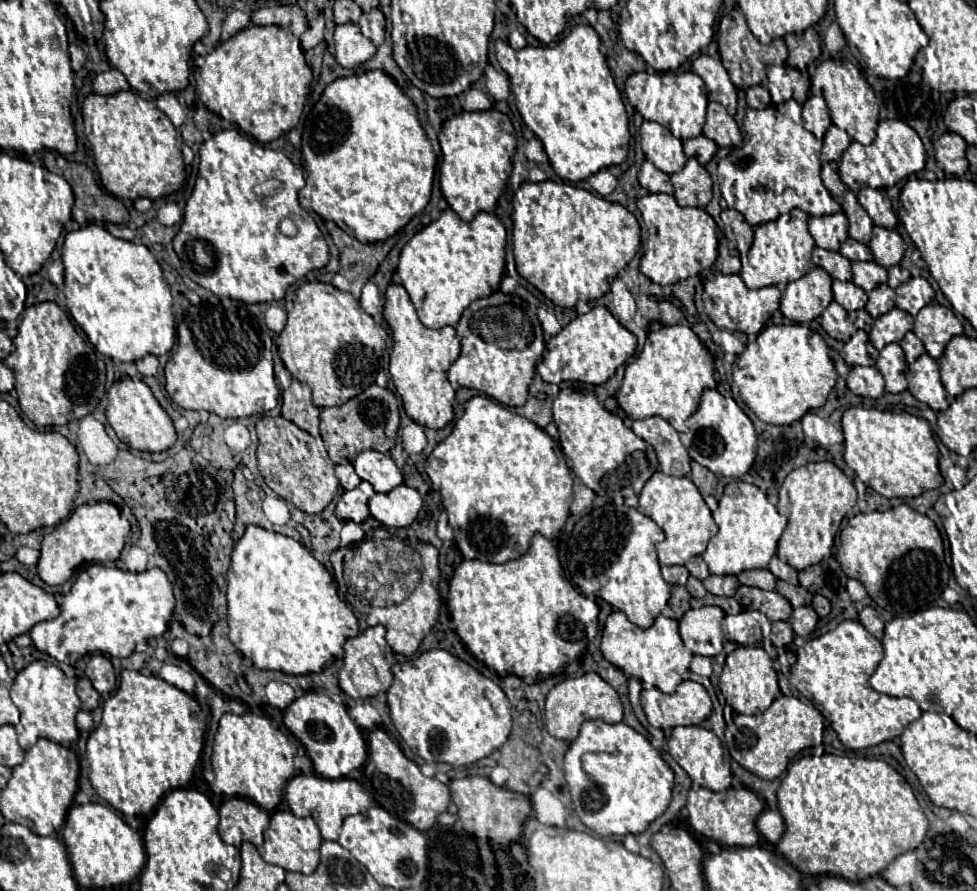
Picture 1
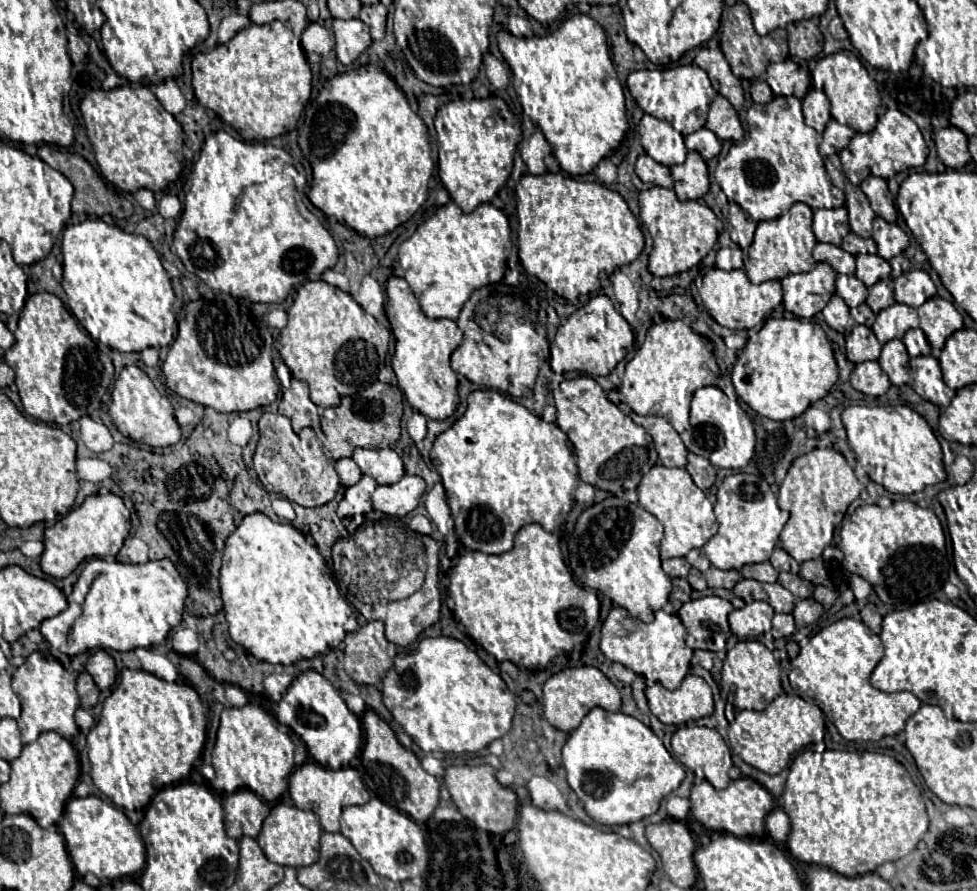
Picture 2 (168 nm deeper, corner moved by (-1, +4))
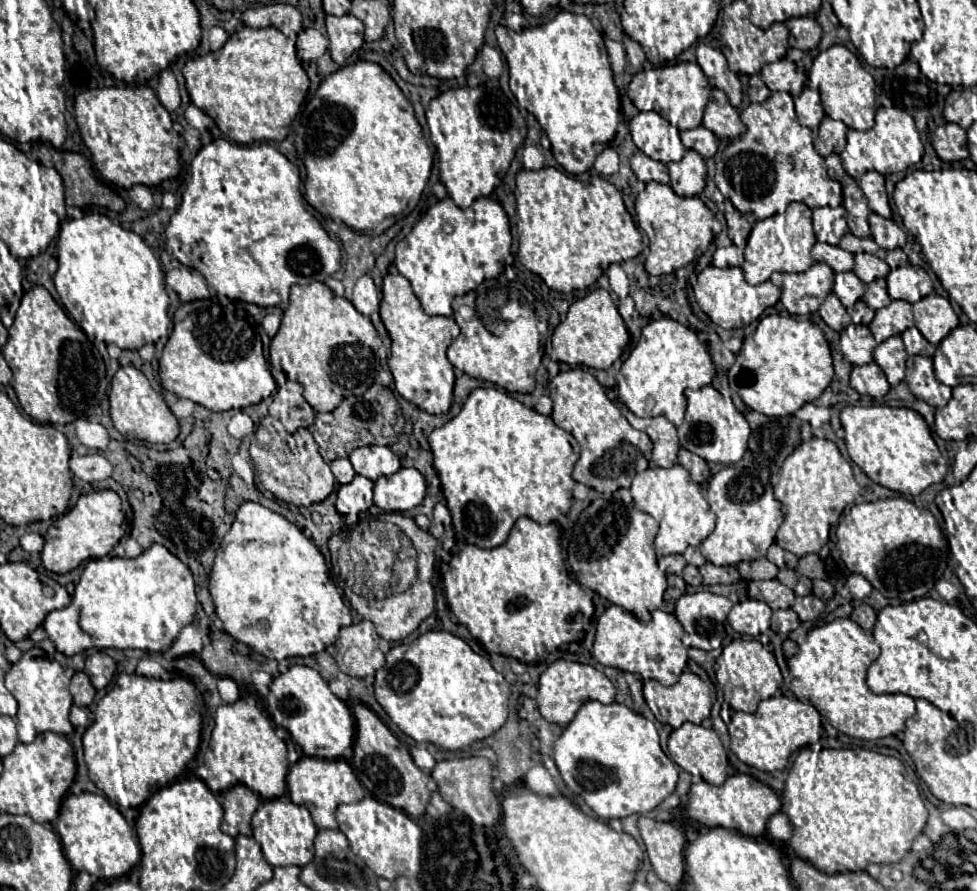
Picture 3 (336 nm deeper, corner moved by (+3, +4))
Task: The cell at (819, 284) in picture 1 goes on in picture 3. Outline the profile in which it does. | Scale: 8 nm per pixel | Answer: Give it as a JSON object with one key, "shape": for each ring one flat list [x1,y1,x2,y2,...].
{"shape":[[815,263,803,273,787,273,781,287,781,303,791,315,815,313,831,293,833,277,833,269,825,263]]}

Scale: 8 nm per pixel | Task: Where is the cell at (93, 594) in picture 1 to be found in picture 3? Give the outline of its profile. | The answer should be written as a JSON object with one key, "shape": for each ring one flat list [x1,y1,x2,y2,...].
{"shape":[[153,543,139,557,103,557,91,559,81,573,81,581,75,585,73,603,61,611,51,611,43,623,49,639,63,655,75,655,89,647,97,649,141,649,141,651,165,651,177,639,179,631,195,617,197,597,191,569,173,557,169,549]]}

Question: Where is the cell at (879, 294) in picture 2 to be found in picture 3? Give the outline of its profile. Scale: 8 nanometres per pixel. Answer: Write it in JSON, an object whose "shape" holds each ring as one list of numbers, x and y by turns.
{"shape":[[877,279,877,281,871,281,865,289,865,295,863,295,863,301,871,307,871,309,881,309,885,305,891,303,891,297,887,293,887,285,885,285,885,279]]}

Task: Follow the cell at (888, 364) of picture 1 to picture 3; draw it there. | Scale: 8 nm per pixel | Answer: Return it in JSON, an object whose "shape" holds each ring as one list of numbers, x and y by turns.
{"shape":[[893,335,883,343,879,343,877,349,873,351,873,357,875,357,875,363,885,371,891,385,899,385,903,381,907,353,905,353,901,335]]}

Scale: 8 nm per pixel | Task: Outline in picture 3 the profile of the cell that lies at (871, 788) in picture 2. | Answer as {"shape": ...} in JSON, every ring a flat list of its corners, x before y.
{"shape":[[804,747,787,775,781,793,781,811,793,825,791,847,797,857,809,861,823,873,847,873,861,871,869,863,897,863,911,853,927,853,931,840,923,831,929,817,923,798,903,763,895,757,869,749,821,749,816,752,813,747]]}

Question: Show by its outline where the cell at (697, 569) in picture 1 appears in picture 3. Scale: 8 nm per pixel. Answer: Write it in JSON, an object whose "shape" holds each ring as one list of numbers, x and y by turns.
{"shape":[[689,547,689,549,685,549,683,557,685,557,687,563,691,563,691,565,695,565,695,567,701,567,701,565,705,563,705,557,701,555,699,547]]}

